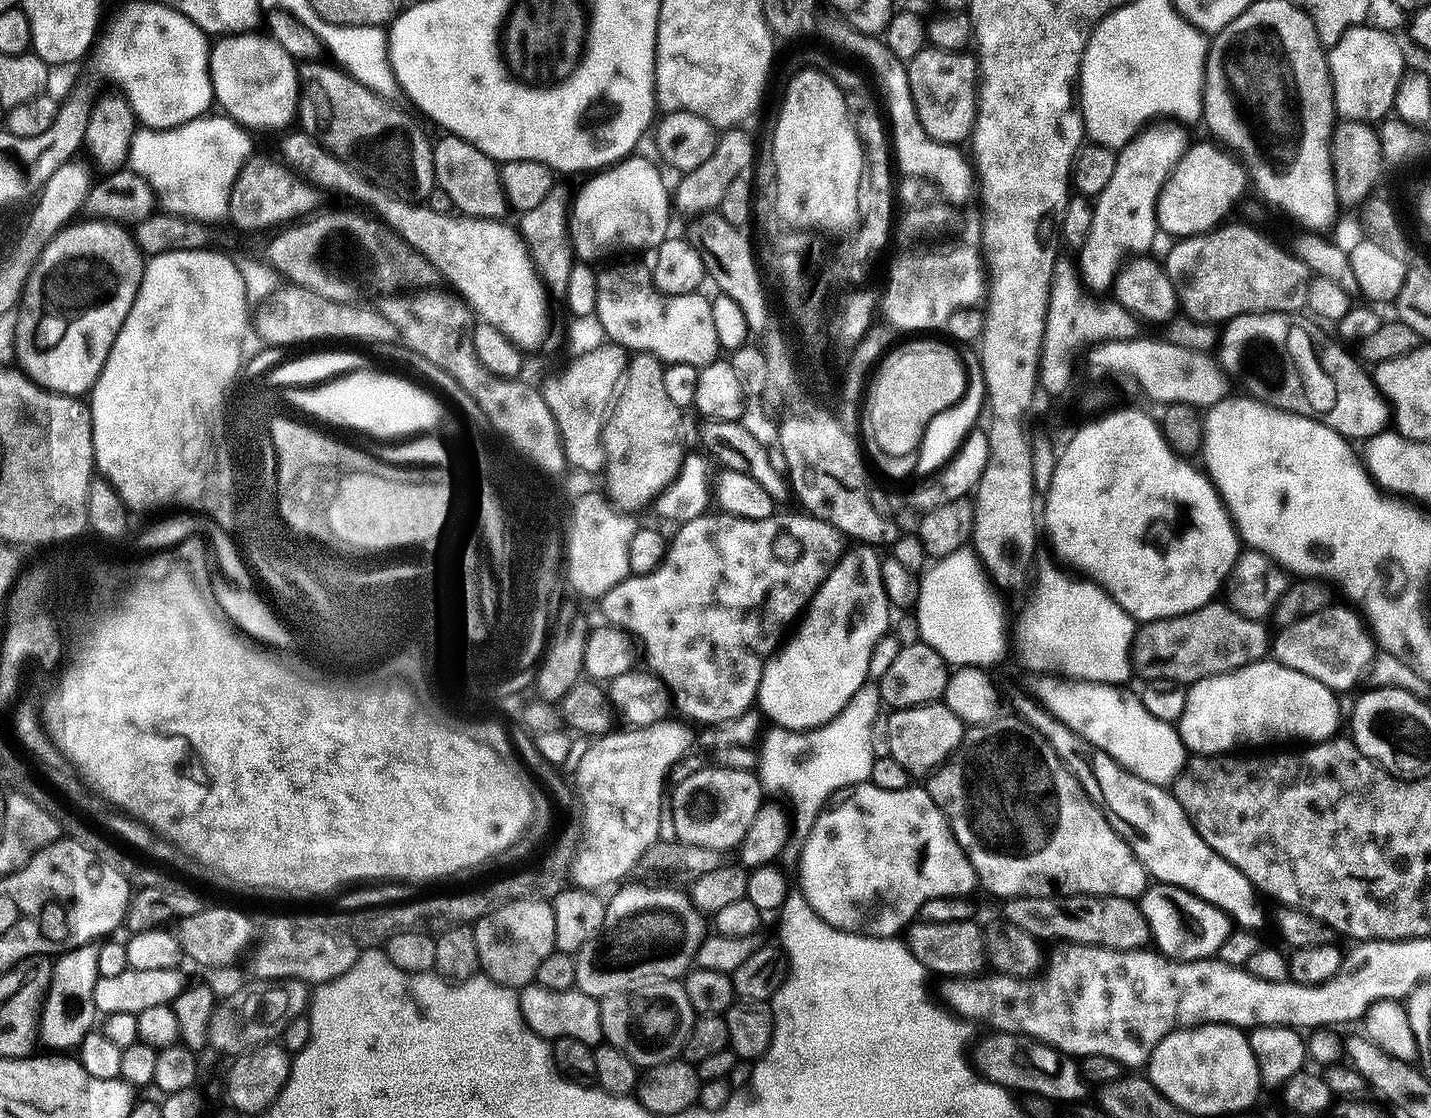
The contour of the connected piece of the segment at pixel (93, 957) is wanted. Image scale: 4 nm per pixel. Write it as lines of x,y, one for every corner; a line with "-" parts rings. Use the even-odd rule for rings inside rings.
95,943
77,944
69,947
65,956
55,957
48,994
44,998
44,1010
40,1013
39,1039
48,1050
79,1049
82,1038
93,1031
98,1020
94,1006
94,986
98,974
98,947

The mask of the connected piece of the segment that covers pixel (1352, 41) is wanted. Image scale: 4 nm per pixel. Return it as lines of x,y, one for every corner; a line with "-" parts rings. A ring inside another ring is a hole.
1365,22
1346,30
1346,34
1342,34
1342,38
1326,52
1336,114
1346,120
1383,121
1393,111
1398,82
1406,71
1399,42
1390,33
1370,25

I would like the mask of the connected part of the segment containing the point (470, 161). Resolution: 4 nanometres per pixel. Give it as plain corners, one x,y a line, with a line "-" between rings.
444,134
441,137
440,141
437,139
432,145
435,187
450,194
450,202
457,213
466,216
503,217
503,212
507,213
509,207
504,198
497,161
460,136

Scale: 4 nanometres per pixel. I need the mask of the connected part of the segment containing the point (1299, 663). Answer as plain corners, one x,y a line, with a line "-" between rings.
1326,606
1321,612
1280,628
1270,644
1271,655
1282,666
1298,670
1298,674
1306,674
1306,678
1314,678
1314,682
1322,682
1322,686
1337,694
1350,691
1374,664
1374,638
1361,617
1352,612

